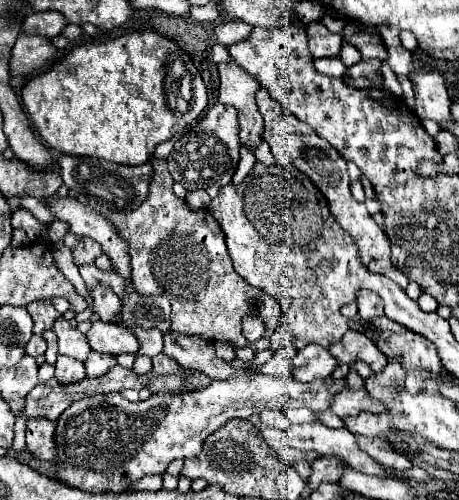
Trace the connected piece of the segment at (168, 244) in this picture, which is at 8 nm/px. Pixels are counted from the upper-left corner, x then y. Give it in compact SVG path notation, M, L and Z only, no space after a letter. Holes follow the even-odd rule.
M152 159L154 177L148 199L134 211L110 213L108 219L128 243L132 263L132 283L138 295L164 295L172 303L170 327L180 335L198 335L206 341L226 341L234 347L250 347L262 351L270 345L270 337L280 321L280 303L258 287L248 287L232 267L226 251L224 233L216 219L206 211L192 211L186 201L174 195L172 177L166 161ZM250 311L258 311L266 323L266 333L250 343L242 335L240 319Z

